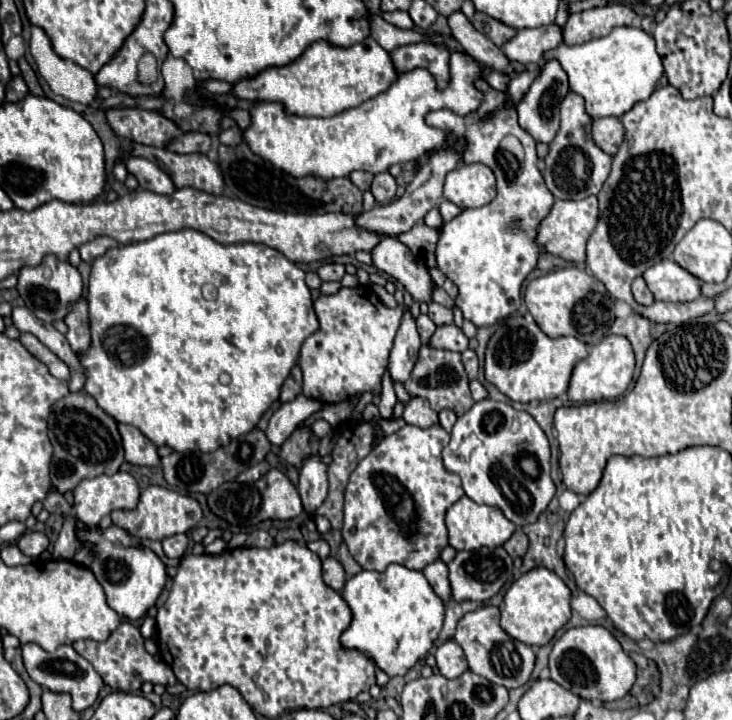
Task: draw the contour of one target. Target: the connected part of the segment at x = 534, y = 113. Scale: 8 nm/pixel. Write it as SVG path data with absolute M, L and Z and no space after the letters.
M549 60L543 64L543 70L539 74L539 78L531 84L529 94L523 98L523 102L517 106L517 116L519 116L519 126L529 132L537 142L545 142L549 144L557 130L559 130L559 104L563 100L563 96L569 92L569 84L567 84L567 74L561 68L561 64L557 60Z

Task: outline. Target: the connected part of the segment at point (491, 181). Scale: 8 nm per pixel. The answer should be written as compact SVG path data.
M459 164L447 174L443 196L459 208L479 208L495 198L495 174L485 164Z

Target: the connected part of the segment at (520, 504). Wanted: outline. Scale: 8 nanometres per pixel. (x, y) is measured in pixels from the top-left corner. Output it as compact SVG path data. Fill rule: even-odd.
M485 398L475 402L463 416L459 416L451 432L451 442L443 452L443 460L447 472L461 478L463 490L473 502L499 508L517 528L533 524L555 496L555 484L551 480L551 448L545 432L529 412L515 410L505 402ZM471 436L477 440L477 446L471 450L467 460L461 454L461 446L463 442L471 440ZM527 458L539 466L537 478L523 470L523 462Z

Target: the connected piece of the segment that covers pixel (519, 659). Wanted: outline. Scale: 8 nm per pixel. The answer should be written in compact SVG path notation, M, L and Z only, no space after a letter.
M483 606L473 612L467 612L457 624L455 642L463 648L465 658L469 662L469 670L485 676L487 680L495 684L501 684L511 690L511 688L525 684L531 678L533 664L535 664L533 648L511 638L509 634L505 634L505 630L501 630L499 608L495 606Z

